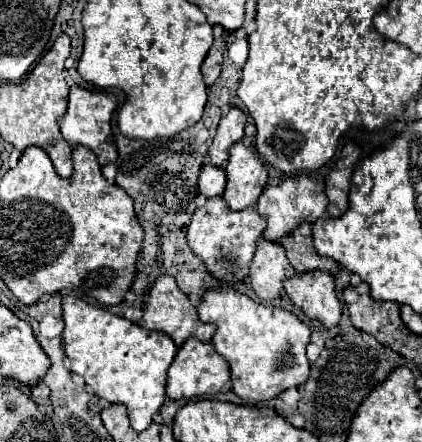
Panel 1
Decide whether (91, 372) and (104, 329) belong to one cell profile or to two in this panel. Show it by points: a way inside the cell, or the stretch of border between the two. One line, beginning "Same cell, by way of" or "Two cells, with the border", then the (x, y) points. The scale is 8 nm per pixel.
Same cell, by way of (103, 361)

